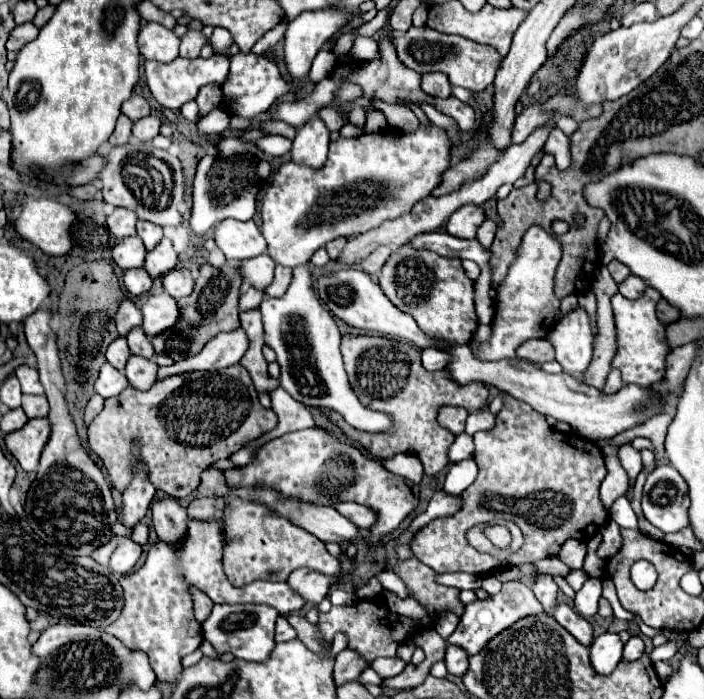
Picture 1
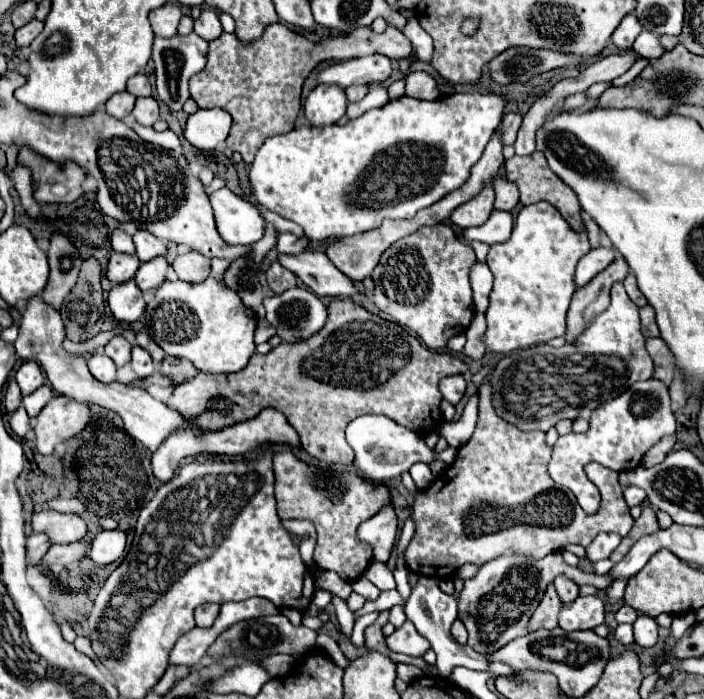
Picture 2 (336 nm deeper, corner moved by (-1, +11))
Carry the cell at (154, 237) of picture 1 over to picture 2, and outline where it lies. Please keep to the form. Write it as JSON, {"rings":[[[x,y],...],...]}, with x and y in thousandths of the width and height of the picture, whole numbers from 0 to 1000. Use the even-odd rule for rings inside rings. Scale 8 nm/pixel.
{"rings":[[[202,328],[190,336],[190,351],[193,351],[193,365],[202,376],[227,365],[236,365],[236,351],[227,342],[222,342],[216,333]]]}

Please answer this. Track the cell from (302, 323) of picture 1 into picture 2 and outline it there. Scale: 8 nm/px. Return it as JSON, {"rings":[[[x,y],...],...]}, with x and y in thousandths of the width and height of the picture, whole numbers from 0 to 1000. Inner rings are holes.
{"rings":[[[418,411],[401,422],[375,425],[378,456],[392,468],[401,488],[418,491],[452,476],[466,454],[463,436],[438,413]]]}

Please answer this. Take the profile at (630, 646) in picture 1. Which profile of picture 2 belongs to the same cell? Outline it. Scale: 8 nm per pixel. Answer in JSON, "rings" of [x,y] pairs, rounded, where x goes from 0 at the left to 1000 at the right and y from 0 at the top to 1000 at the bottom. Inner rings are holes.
{"rings":[[[909,880],[901,888],[901,911],[909,926],[926,926],[935,917],[935,891],[926,883]]]}

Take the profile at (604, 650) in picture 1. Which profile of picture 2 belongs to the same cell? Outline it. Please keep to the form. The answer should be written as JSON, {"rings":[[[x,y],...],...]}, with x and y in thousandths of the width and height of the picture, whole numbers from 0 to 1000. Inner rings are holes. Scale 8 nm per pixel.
{"rings":[[[878,894],[875,903],[872,903],[872,911],[886,920],[886,923],[895,923],[901,920],[901,903],[898,903],[898,894]]]}

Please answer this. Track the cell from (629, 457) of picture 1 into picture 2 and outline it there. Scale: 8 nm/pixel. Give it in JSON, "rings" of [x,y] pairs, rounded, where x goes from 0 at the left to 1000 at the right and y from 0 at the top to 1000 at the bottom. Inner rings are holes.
{"rings":[[[929,542],[909,545],[872,574],[861,574],[858,579],[844,585],[832,619],[798,622],[784,642],[778,677],[790,691],[807,697],[824,717],[824,725],[835,737],[841,737],[849,731],[854,711],[848,697],[834,684],[831,665],[847,660],[872,674],[903,671],[909,668],[915,648],[943,622],[955,622],[957,617],[960,617],[960,599],[952,585],[949,554],[940,545]]]}

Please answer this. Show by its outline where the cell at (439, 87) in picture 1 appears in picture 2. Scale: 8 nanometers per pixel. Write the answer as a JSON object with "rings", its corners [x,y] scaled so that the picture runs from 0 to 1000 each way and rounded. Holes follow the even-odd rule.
{"rings":[[[588,102],[577,107],[577,139],[588,142],[602,142],[602,144],[616,144],[625,139],[622,133],[622,119],[602,102]]]}

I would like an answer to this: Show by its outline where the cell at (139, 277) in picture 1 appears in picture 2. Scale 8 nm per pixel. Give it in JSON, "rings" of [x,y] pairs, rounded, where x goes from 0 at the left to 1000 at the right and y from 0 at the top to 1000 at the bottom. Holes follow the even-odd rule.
{"rings":[[[190,402],[162,408],[153,422],[153,439],[165,462],[190,462],[205,448],[205,419],[193,411]]]}

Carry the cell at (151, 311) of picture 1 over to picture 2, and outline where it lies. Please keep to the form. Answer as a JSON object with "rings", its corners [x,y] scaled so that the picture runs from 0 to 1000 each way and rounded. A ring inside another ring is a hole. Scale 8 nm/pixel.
{"rings":[[[295,396],[287,405],[233,402],[219,416],[205,451],[210,479],[239,508],[273,516],[287,534],[335,534],[347,528],[364,505],[364,448],[341,431],[338,419],[330,419],[330,413],[304,396]]]}

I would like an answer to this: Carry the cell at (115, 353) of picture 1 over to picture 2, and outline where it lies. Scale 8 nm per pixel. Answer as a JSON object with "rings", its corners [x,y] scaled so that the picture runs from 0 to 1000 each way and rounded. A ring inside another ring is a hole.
{"rings":[[[165,479],[165,482],[159,482],[156,485],[156,491],[148,496],[148,505],[168,522],[168,525],[173,525],[173,522],[179,522],[179,519],[185,519],[185,491],[173,482],[173,479]]]}

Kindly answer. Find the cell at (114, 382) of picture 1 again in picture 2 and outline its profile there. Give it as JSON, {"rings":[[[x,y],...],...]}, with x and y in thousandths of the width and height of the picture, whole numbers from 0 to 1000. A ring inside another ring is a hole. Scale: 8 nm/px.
{"rings":[[[136,505],[136,508],[131,508],[125,514],[125,528],[145,548],[165,545],[165,522],[162,522],[162,516],[156,511],[151,511],[145,505]]]}

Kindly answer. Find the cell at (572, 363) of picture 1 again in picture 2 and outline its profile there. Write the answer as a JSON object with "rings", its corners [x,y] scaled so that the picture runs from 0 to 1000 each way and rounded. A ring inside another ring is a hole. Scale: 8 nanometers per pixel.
{"rings":[[[847,353],[832,362],[818,382],[818,408],[830,411],[841,396],[847,396],[855,385],[861,385],[872,373],[875,362],[866,353]]]}

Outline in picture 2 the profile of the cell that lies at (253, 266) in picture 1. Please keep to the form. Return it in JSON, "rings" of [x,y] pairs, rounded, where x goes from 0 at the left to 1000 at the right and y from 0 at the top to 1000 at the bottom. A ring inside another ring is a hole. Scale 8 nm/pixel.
{"rings":[[[398,333],[395,336],[395,351],[392,351],[392,359],[395,362],[406,362],[406,365],[415,365],[415,362],[429,362],[435,359],[440,351],[440,342],[432,339],[432,345],[426,345],[426,339],[415,336],[415,333]]]}

